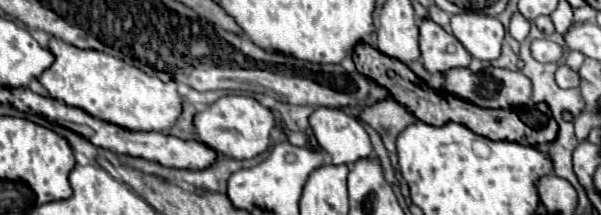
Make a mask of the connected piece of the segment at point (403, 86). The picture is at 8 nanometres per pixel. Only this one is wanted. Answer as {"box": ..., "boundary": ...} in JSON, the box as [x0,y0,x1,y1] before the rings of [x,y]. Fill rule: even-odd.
{"box":[354,42,558,144],"boundary":[[[360,42],[354,48],[354,64],[356,70],[360,74],[364,74],[366,78],[374,80],[378,86],[386,88],[390,98],[394,98],[398,104],[402,104],[412,116],[416,116],[418,120],[430,124],[430,126],[442,126],[446,122],[458,122],[462,126],[466,126],[468,130],[472,130],[474,134],[480,134],[484,138],[490,140],[510,140],[510,142],[518,142],[518,144],[546,144],[552,142],[558,134],[558,126],[552,118],[546,118],[544,124],[540,126],[530,126],[522,120],[520,112],[514,110],[486,110],[480,106],[474,106],[468,100],[462,100],[446,90],[436,90],[432,86],[428,86],[426,82],[422,82],[406,64],[398,62],[396,58],[390,58],[386,54],[382,54],[380,50]]]}

